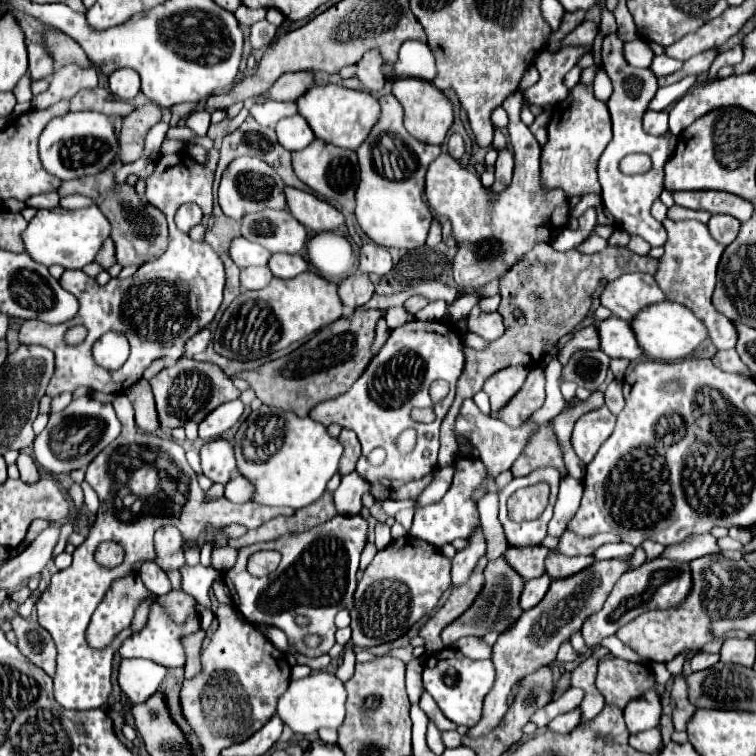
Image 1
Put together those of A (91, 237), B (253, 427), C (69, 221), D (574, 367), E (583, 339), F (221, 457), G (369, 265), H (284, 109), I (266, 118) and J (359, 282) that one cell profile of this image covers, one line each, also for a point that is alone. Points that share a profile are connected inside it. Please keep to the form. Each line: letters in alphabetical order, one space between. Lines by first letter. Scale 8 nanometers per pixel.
A C
B
D
E
F
G
H I
J

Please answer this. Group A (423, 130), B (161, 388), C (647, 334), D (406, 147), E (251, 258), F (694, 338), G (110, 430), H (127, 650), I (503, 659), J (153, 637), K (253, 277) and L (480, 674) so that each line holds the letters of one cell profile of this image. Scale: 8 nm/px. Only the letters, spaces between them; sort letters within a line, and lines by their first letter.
A
B
C F
D
E
G
H J
I
K
L

